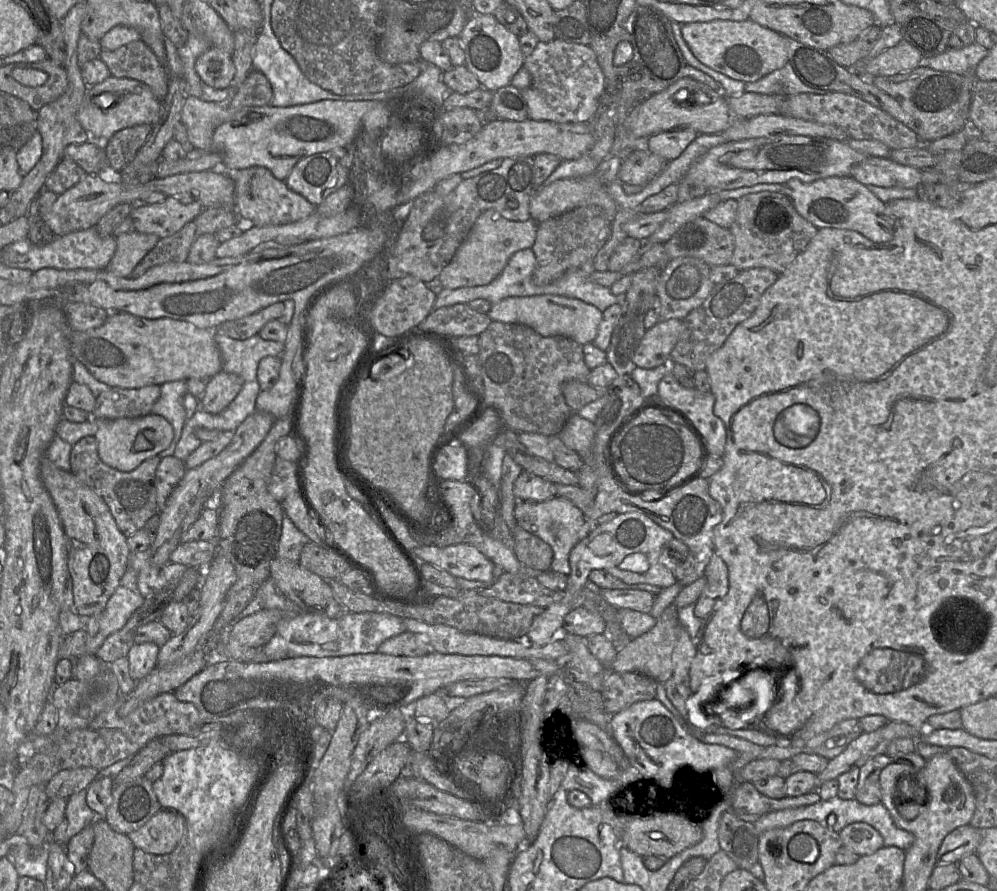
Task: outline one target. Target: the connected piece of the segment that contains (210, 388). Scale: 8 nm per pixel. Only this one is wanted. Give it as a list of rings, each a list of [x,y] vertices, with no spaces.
[[[221,370],[209,379],[200,400],[202,408],[211,414],[220,413],[234,400],[242,385],[242,377]]]

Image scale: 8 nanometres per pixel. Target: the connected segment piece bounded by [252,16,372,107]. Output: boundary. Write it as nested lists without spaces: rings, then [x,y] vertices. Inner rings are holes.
[[[264,16],[262,27],[257,34],[252,49],[252,67],[263,73],[269,80],[273,90],[271,104],[276,107],[302,105],[324,99],[343,101],[372,100],[372,94],[338,95],[308,80],[292,55],[282,48],[273,32],[270,16]]]

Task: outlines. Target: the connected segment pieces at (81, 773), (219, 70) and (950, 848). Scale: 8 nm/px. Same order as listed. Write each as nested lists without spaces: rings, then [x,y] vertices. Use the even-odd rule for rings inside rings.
[[[80,767],[60,770],[45,784],[49,800],[68,799],[72,794],[86,789],[99,777],[99,770],[93,767]]]
[[[212,46],[197,58],[195,70],[203,83],[216,89],[229,87],[235,74],[232,55]]]
[[[969,824],[957,827],[943,839],[936,856],[936,865],[958,863],[964,856],[976,852],[981,839],[980,828]]]

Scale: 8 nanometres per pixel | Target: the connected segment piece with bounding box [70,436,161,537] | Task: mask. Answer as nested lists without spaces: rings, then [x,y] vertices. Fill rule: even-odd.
[[[86,436],[72,446],[70,472],[103,498],[118,529],[129,537],[143,528],[148,519],[159,512],[156,503],[155,473],[161,461],[160,455],[161,452],[146,459],[132,471],[122,472],[101,461],[95,437]]]

